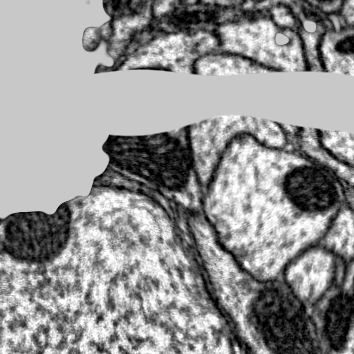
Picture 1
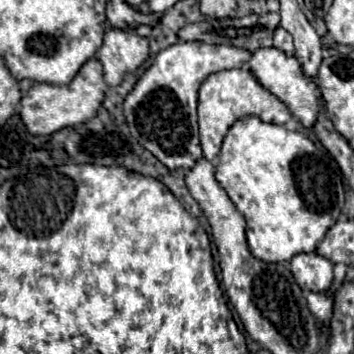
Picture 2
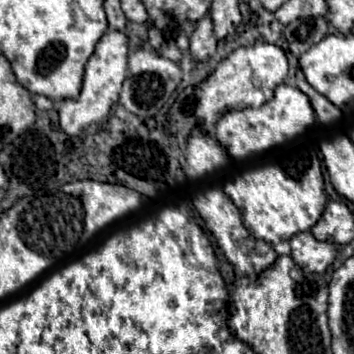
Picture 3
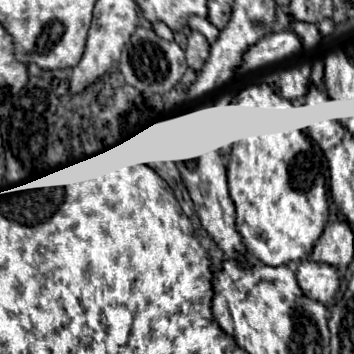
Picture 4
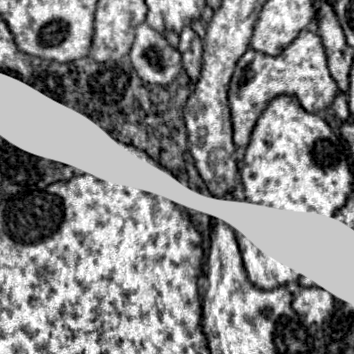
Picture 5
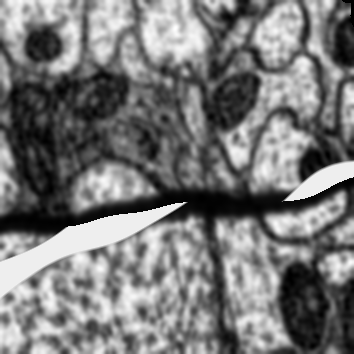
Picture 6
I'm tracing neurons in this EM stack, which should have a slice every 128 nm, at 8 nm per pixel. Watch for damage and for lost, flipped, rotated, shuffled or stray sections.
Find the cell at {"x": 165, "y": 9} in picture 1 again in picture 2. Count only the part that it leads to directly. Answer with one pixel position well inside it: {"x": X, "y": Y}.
{"x": 119, "y": 16}

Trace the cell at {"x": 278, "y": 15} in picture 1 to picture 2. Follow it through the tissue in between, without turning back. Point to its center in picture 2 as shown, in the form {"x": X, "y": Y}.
{"x": 283, "y": 40}

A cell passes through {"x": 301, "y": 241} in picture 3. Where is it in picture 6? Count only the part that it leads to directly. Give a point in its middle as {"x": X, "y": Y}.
{"x": 338, "y": 267}

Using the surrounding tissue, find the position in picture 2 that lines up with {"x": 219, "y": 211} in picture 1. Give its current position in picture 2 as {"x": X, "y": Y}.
{"x": 225, "y": 177}

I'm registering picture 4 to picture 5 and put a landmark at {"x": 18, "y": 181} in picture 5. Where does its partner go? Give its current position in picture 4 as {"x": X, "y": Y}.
{"x": 26, "y": 152}

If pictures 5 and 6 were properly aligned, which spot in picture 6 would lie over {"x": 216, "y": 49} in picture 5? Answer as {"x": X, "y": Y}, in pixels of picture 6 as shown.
{"x": 212, "y": 65}

